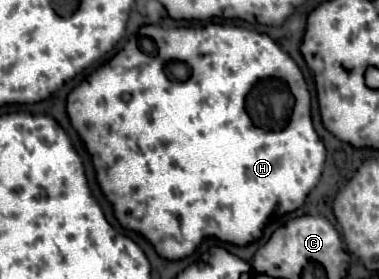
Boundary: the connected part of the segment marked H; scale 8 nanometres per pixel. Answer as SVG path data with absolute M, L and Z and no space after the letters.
M210 23L206 27L188 27L188 29L162 29L154 25L140 27L136 39L130 39L118 55L114 55L108 63L104 63L100 69L88 75L74 91L70 91L66 99L66 113L80 139L86 143L86 149L92 157L92 165L96 169L96 181L104 197L110 201L118 223L124 229L142 233L154 245L156 253L170 261L184 259L208 237L216 237L232 245L246 245L252 239L260 239L266 221L274 213L282 211L284 215L298 209L304 203L310 189L318 183L326 159L324 143L312 127L310 93L292 57L284 53L268 35L234 25Z

